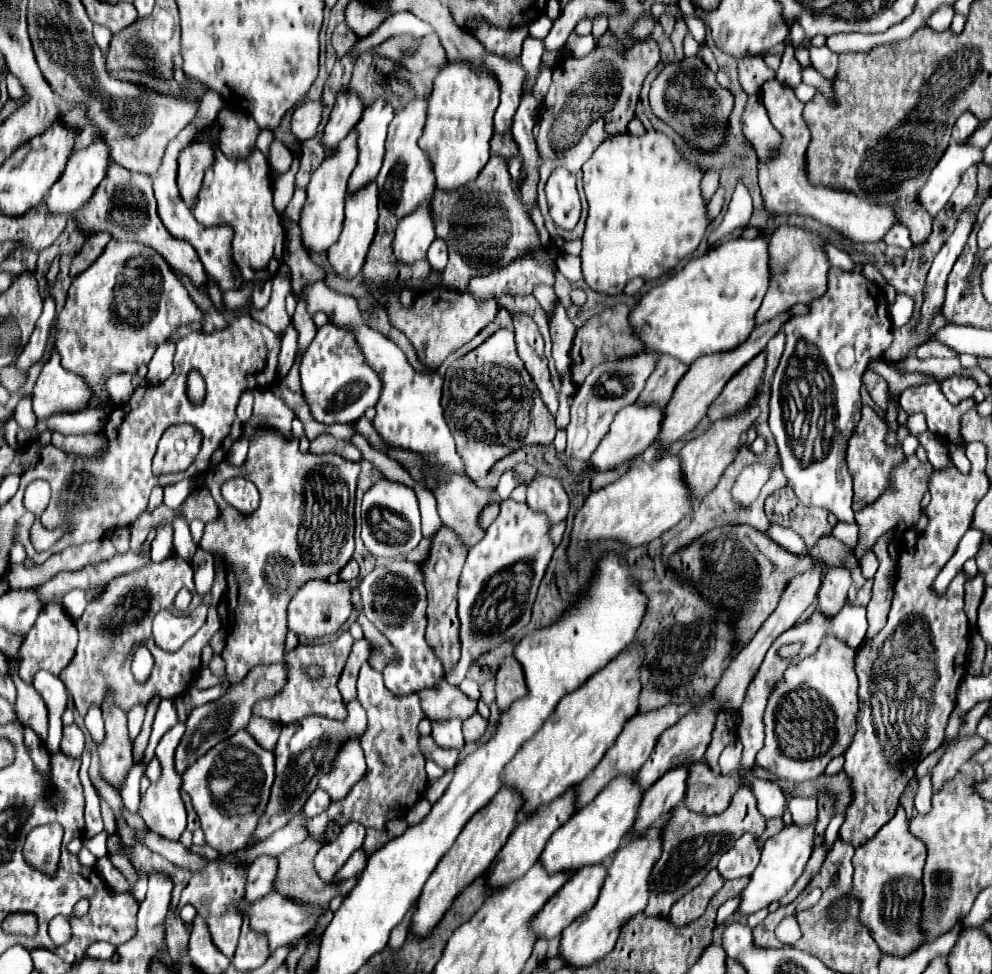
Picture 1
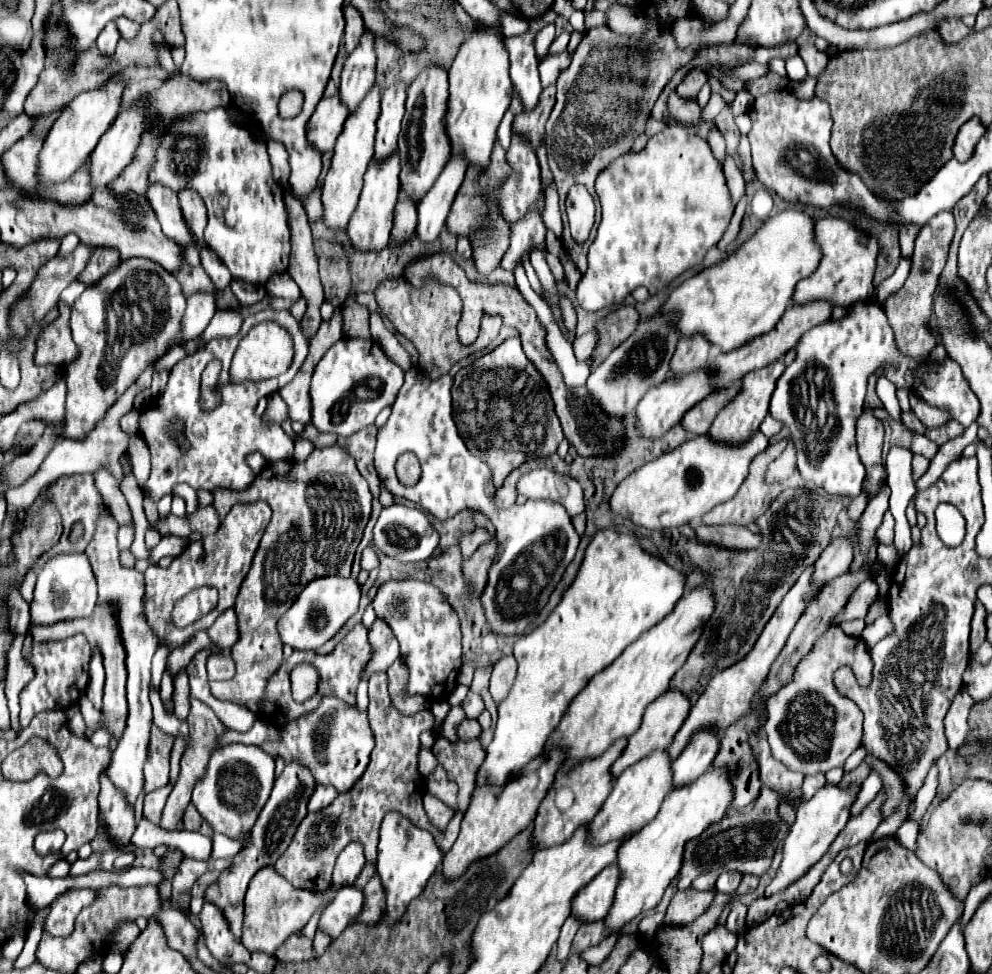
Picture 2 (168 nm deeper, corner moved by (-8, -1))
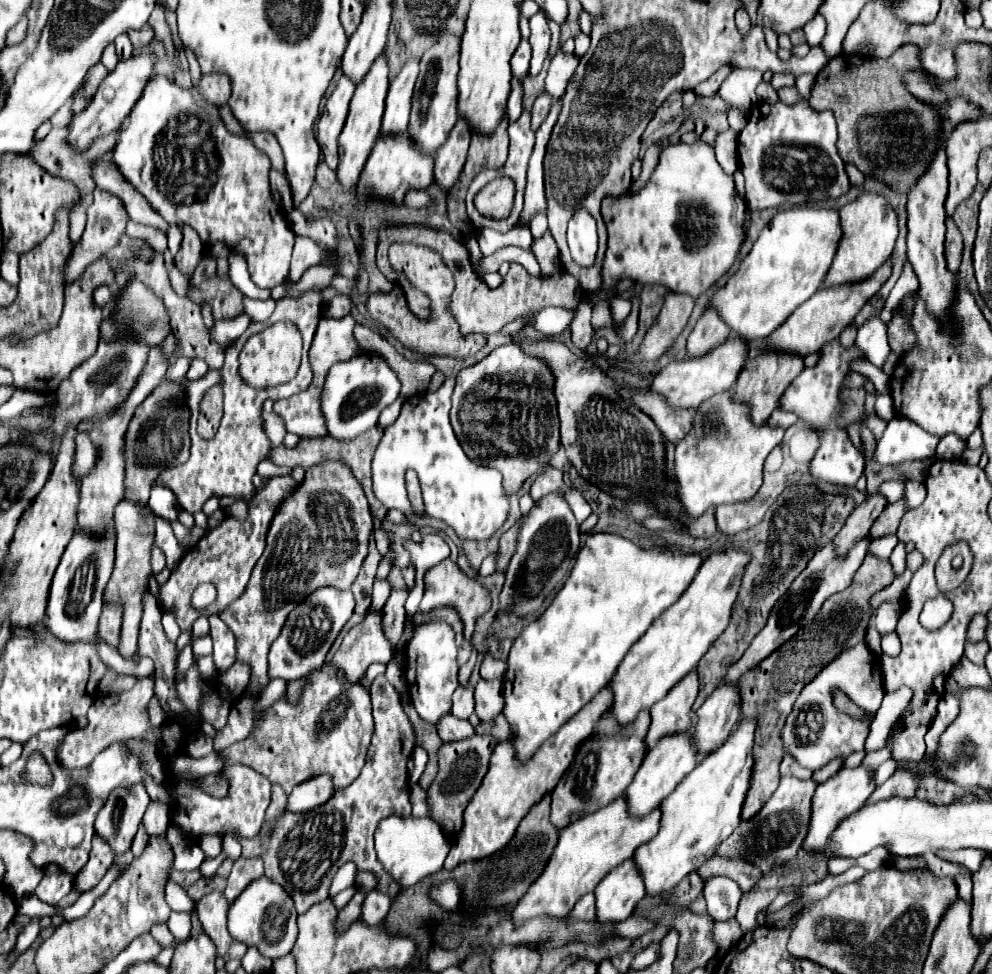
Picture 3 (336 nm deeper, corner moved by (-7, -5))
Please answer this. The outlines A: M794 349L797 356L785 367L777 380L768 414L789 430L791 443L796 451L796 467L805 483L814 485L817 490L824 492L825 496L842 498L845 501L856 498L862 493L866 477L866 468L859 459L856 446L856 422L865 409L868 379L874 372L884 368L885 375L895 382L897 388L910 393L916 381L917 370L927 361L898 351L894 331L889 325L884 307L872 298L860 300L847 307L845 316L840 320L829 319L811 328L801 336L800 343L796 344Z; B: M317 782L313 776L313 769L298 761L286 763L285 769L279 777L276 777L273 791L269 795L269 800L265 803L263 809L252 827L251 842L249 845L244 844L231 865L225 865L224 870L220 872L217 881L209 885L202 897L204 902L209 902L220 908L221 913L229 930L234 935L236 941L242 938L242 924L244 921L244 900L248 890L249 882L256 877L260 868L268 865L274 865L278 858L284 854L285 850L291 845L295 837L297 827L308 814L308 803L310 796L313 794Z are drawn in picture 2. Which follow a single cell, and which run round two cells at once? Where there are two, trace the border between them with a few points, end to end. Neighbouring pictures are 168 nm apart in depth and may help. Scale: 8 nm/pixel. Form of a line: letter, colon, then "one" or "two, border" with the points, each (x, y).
A: one
B: one

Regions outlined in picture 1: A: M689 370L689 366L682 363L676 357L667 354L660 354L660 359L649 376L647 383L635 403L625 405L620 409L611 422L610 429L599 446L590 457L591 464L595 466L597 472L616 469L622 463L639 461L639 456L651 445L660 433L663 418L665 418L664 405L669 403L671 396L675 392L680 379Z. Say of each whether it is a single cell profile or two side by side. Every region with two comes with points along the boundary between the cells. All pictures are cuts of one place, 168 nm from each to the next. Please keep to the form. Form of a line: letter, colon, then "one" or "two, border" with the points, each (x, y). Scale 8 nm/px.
A: two, border (637, 402), (650, 403), (663, 406)

